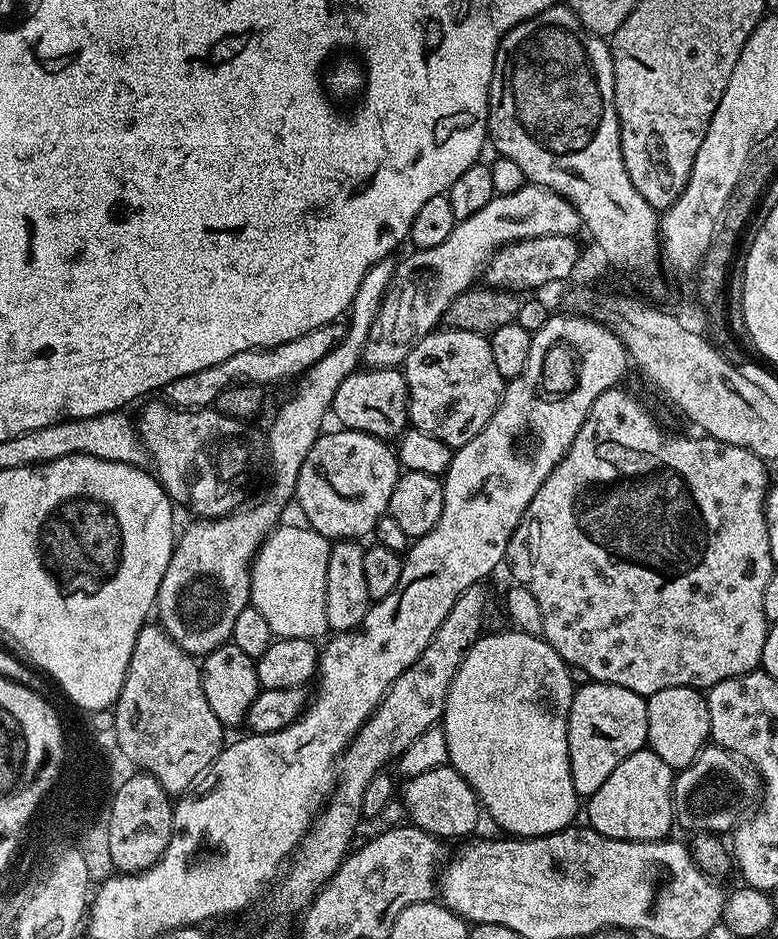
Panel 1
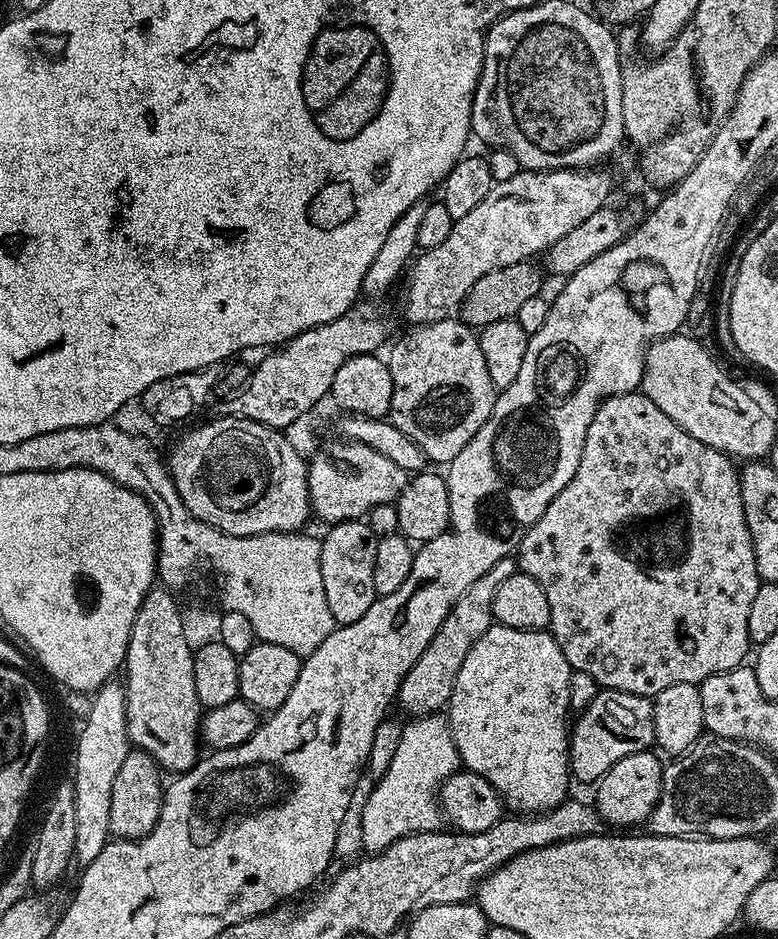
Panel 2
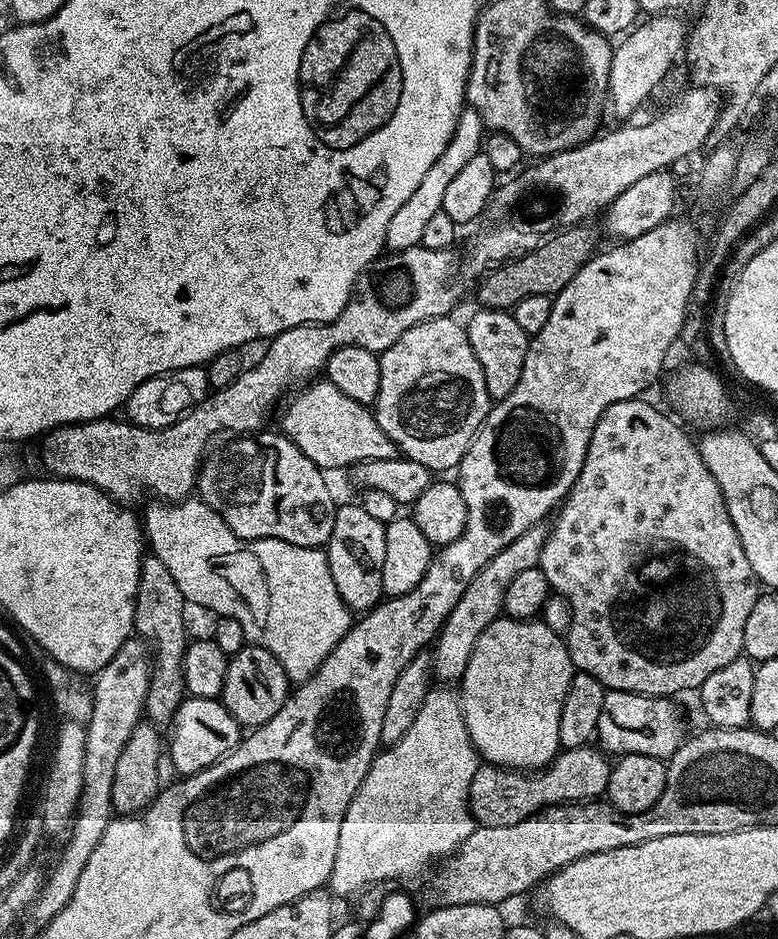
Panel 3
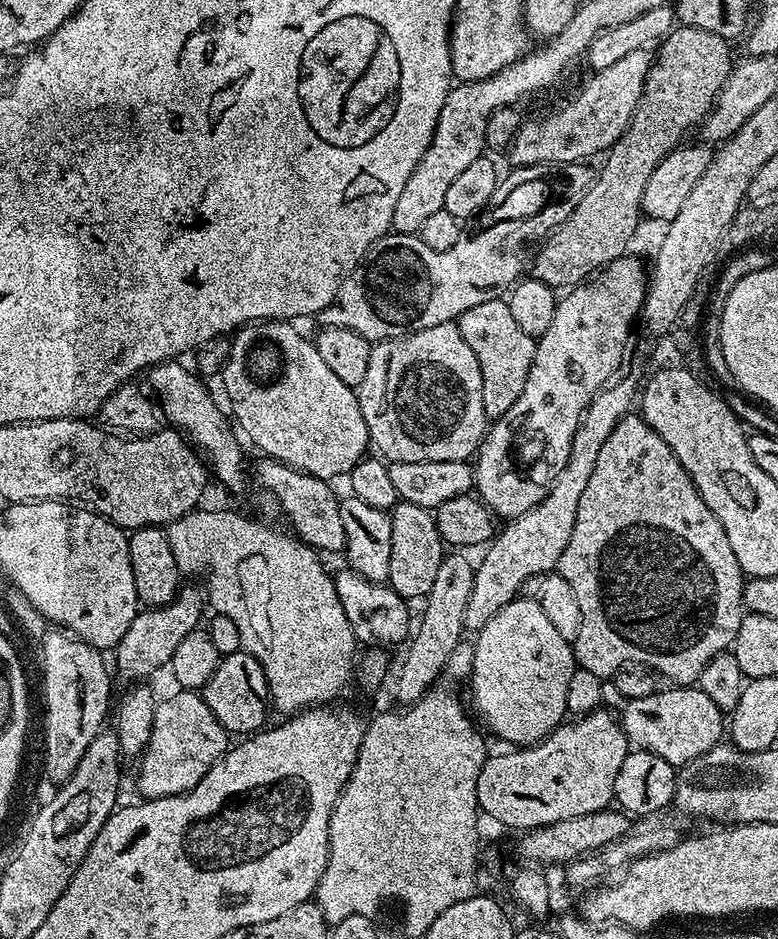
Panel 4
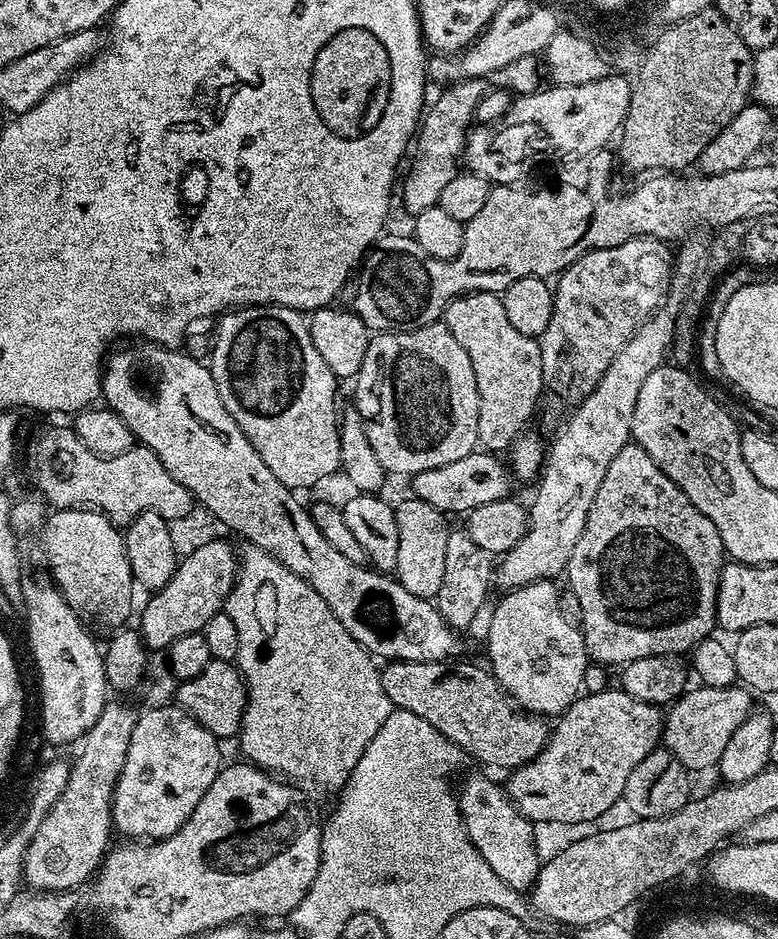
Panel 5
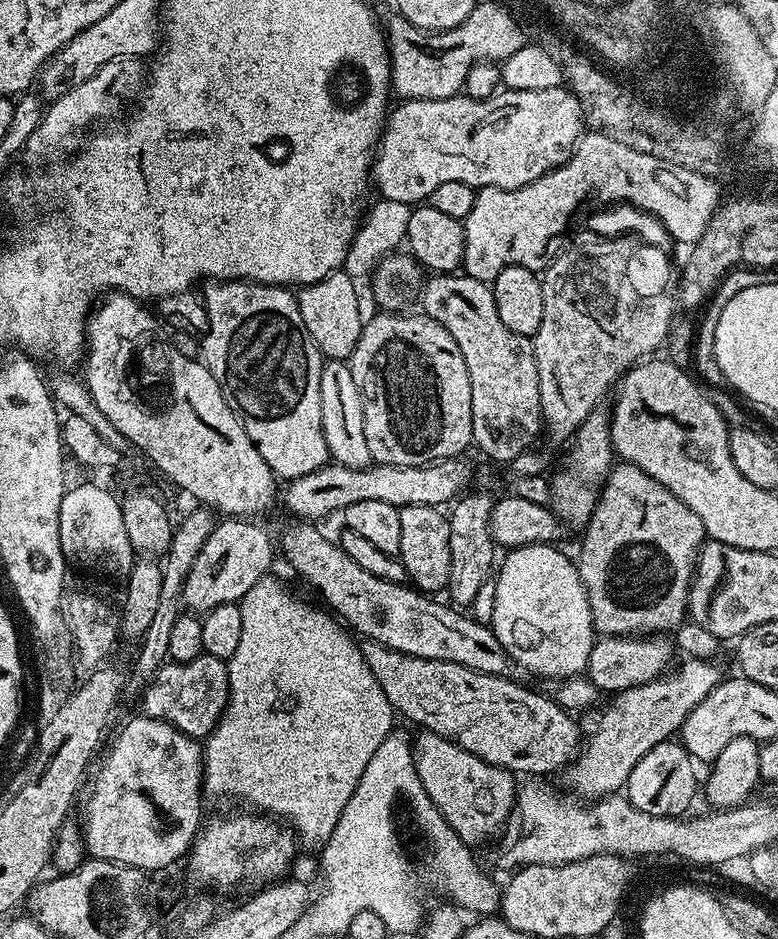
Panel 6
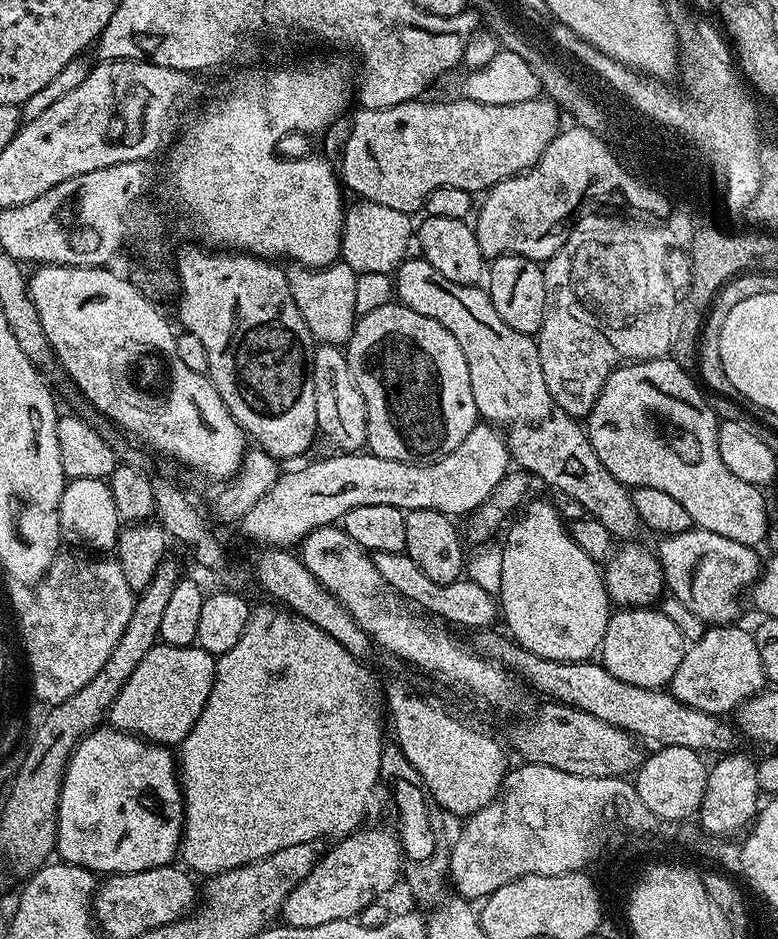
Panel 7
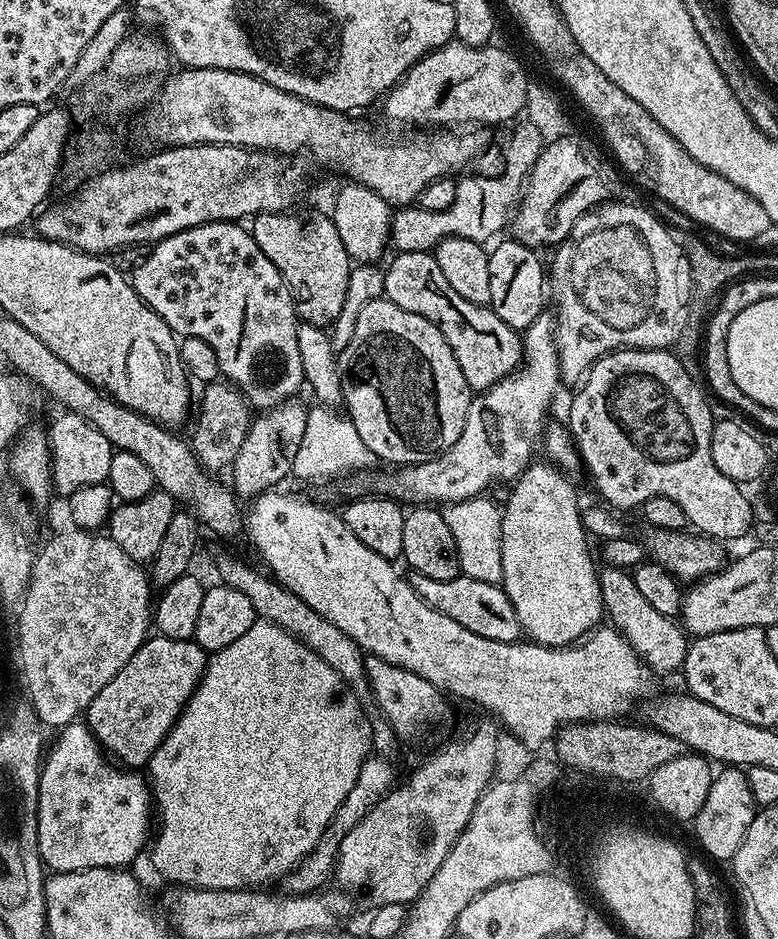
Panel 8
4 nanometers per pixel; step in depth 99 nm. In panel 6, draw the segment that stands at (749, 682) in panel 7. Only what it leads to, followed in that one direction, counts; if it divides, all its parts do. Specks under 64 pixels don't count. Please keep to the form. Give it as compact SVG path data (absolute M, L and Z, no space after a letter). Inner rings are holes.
M691 658L683 662L685 664L681 668L673 667L667 674L656 677L648 684L633 684L631 688L615 693L609 699L612 700L609 704L601 703L599 707L587 709L579 717L582 751L563 773L564 780L568 783L567 791L573 797L591 802L599 800L601 796L619 793L628 783L630 770L634 770L634 766L638 766L638 762L642 762L642 758L646 758L646 754L650 754L654 746L673 739L686 722L690 710L694 710L694 706L698 706L698 702L702 702L710 694L710 690L714 690L716 684L720 683L722 673L716 662Z

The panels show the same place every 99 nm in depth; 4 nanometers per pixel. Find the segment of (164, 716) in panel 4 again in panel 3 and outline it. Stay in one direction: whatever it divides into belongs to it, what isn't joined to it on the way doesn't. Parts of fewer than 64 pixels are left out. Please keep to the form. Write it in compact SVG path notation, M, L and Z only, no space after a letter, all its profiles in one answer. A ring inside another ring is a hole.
M188 696L180 701L170 725L172 737L166 740L166 756L172 759L181 777L193 776L218 762L242 739L242 726L219 699Z

